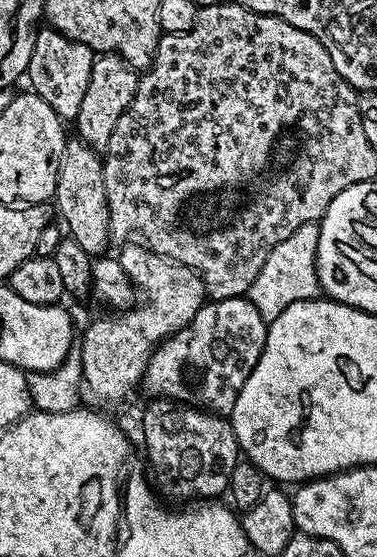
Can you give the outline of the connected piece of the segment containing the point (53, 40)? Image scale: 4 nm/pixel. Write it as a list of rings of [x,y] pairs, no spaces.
[[[42,28],[33,34],[25,76],[30,77],[29,88],[33,93],[40,95],[40,99],[44,99],[44,103],[48,103],[63,122],[70,123],[77,118],[84,91],[88,91],[88,79],[92,79],[92,63],[96,54],[84,43],[76,43],[55,29]]]

